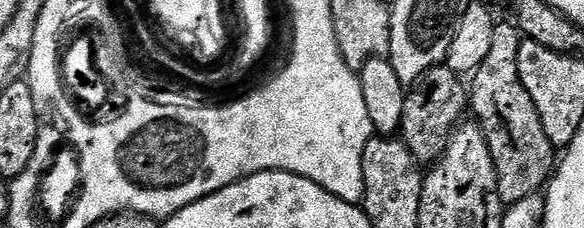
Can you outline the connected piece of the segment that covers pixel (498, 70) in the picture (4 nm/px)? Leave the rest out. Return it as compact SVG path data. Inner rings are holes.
M496 22L493 29L493 46L485 56L485 61L481 61L481 65L469 79L469 107L473 113L475 110L474 118L482 127L483 136L489 145L489 153L493 157L497 173L497 189L504 205L525 201L525 197L540 194L557 166L556 148L551 146L549 137L545 137L541 117L537 117L537 105L533 105L533 97L529 97L529 89L525 89L521 73L517 69L517 55L521 53L523 40L514 22Z

